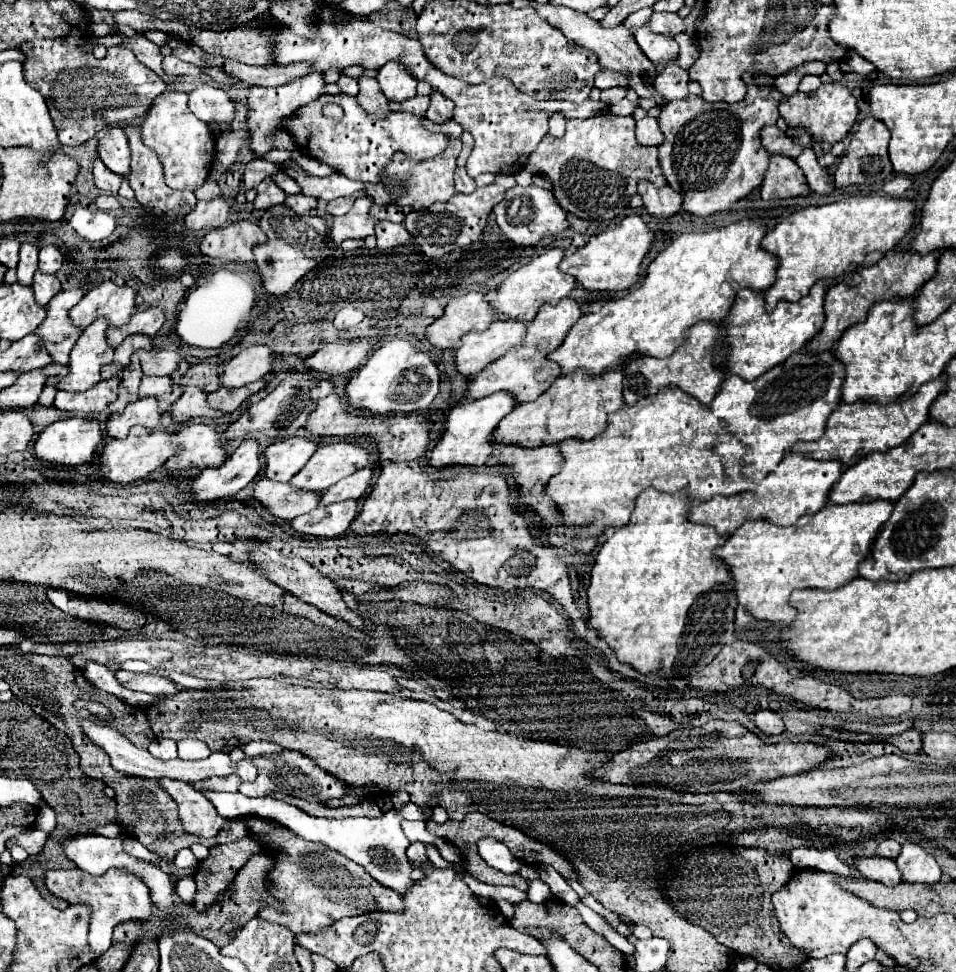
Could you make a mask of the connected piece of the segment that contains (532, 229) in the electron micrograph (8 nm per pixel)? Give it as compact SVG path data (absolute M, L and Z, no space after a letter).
M515 186L505 192L505 200L493 208L503 234L517 246L535 246L547 234L559 234L567 228L567 214L555 202L555 196L539 186Z

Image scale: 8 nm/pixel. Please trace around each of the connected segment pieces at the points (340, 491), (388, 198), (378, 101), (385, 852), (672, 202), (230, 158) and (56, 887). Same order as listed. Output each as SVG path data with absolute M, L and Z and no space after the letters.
M367 466L363 470L357 470L355 474L339 480L335 486L331 486L323 492L321 506L333 504L333 502L339 502L339 500L347 500L347 498L361 498L367 492L373 476L375 476L375 468Z
M449 140L446 149L439 155L429 158L426 162L414 162L403 152L397 152L394 154L391 162L387 165L385 170L386 174L383 174L383 182L375 184L375 186L365 186L363 192L357 192L349 198L335 198L327 204L327 214L331 216L339 216L339 214L345 214L351 206L353 206L353 200L357 200L359 196L363 194L369 194L371 198L375 198L375 204L403 204L403 206L411 206L415 210L419 208L429 208L433 202L447 202L453 194L455 194L455 188L453 188L453 172L455 172L455 158L459 156L459 150L461 150L461 140Z
M361 76L359 78L359 104L371 112L371 114L387 114L389 106L387 106L387 98L381 92L381 86L377 82L377 78L369 78L369 76Z
M203 792L211 804L217 808L217 812L223 816L223 818L237 818L237 816L259 816L259 818L271 818L275 822L281 822L285 824L291 832L295 832L297 836L305 838L305 840L311 840L311 842L321 842L325 844L327 848L347 856L349 860L355 860L359 866L363 866L373 880L377 880L379 884L399 892L399 894L405 894L407 890L411 890L411 886L415 884L411 880L411 862L409 858L405 856L405 850L407 850L407 836L401 828L401 818L399 814L395 814L395 810L389 810L385 812L383 816L379 818L343 818L343 820L335 820L335 818L315 818L315 816L309 816L305 814L303 810L287 804L287 802L281 802L281 800L273 800L273 798L247 798L239 792L235 794L225 794L225 792Z
M641 180L637 184L637 192L643 198L643 204L651 216L665 218L681 210L681 196L669 184L665 184L663 188L657 188L649 180Z
M241 122L239 128L233 128L229 132L221 132L217 136L217 154L215 154L215 166L217 170L211 172L213 180L219 180L221 174L235 162L237 152L249 144L249 122Z
M79 868L75 870L51 870L45 874L45 886L57 898L69 904L87 904L91 908L89 922L89 948L93 956L101 956L111 944L111 930L115 924L129 920L149 920L153 916L153 902L147 886L133 878L135 874L123 874L123 870L109 870L103 876L91 876Z

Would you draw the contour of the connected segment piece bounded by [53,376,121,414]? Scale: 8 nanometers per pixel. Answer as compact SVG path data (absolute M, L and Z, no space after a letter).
M113 376L109 380L97 382L93 388L85 392L67 392L59 390L55 396L53 406L67 412L79 412L79 414L99 414L107 408L109 402L117 398L117 386L121 378Z

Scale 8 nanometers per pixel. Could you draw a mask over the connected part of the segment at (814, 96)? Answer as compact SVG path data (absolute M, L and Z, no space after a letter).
M827 82L827 84L821 84L811 94L795 92L791 96L783 98L779 102L779 112L789 126L805 126L813 134L813 140L825 142L823 150L827 152L827 150L831 150L831 146L835 142L843 140L851 132L853 124L857 122L857 100L843 84Z

